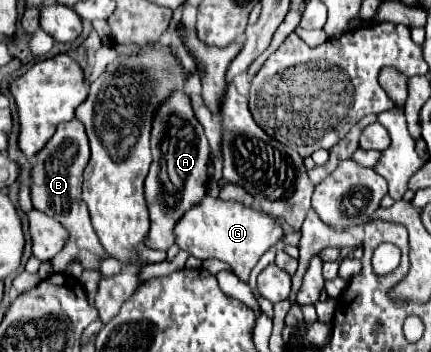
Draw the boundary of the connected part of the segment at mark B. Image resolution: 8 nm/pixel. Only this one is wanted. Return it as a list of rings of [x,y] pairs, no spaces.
[[[73,119],[73,121],[61,123],[57,127],[55,135],[49,139],[49,143],[43,147],[43,151],[39,151],[37,165],[33,167],[33,173],[31,173],[33,207],[37,211],[57,219],[71,235],[65,249],[51,261],[51,265],[53,265],[53,269],[57,269],[57,273],[63,273],[67,269],[67,265],[73,261],[77,261],[83,269],[99,271],[101,261],[109,257],[99,243],[99,237],[91,225],[89,209],[87,209],[85,201],[81,199],[83,171],[87,167],[87,161],[89,161],[89,141],[87,141],[85,129],[77,119]]]

